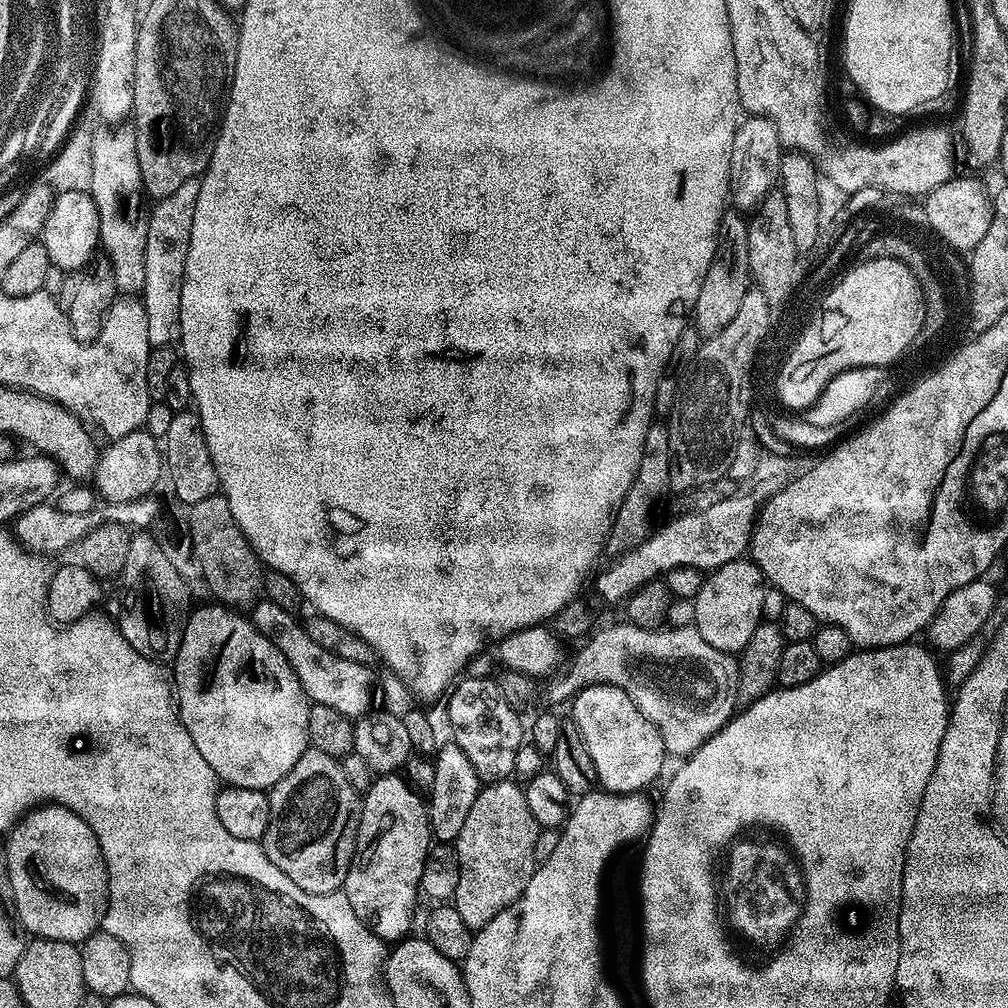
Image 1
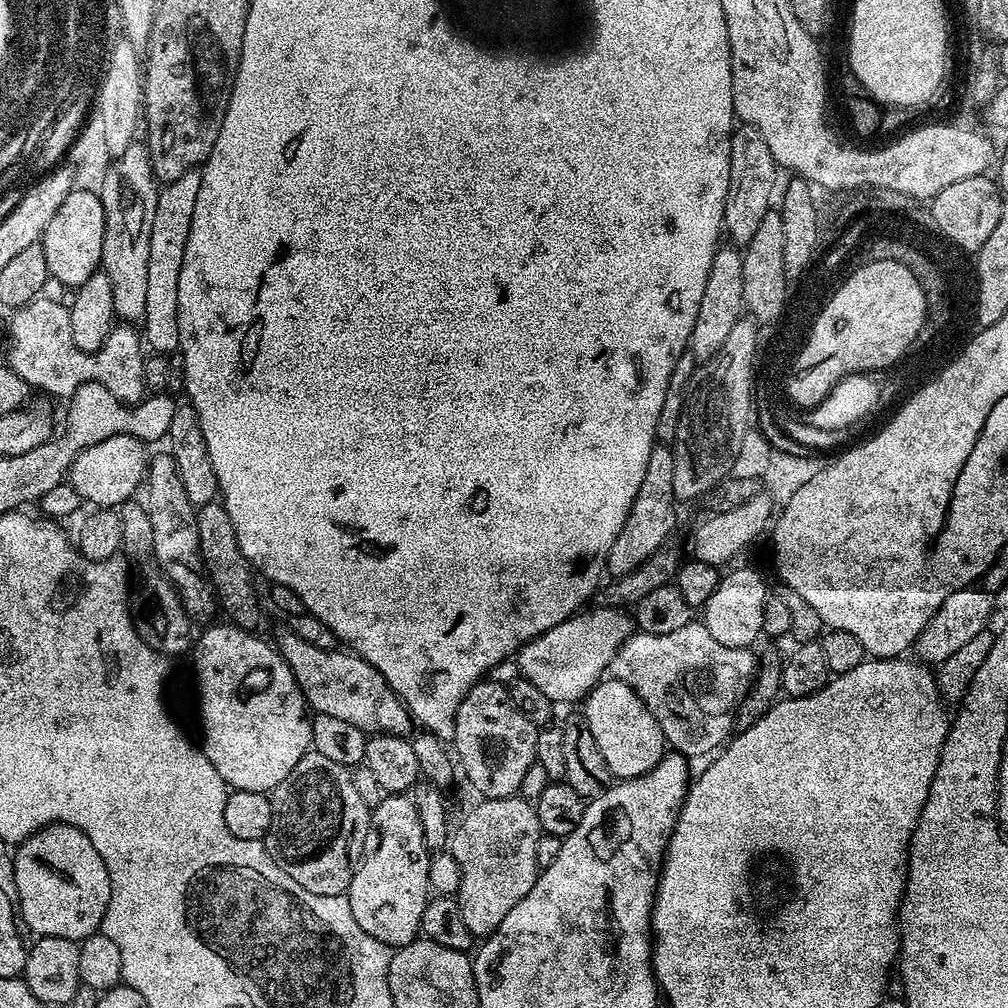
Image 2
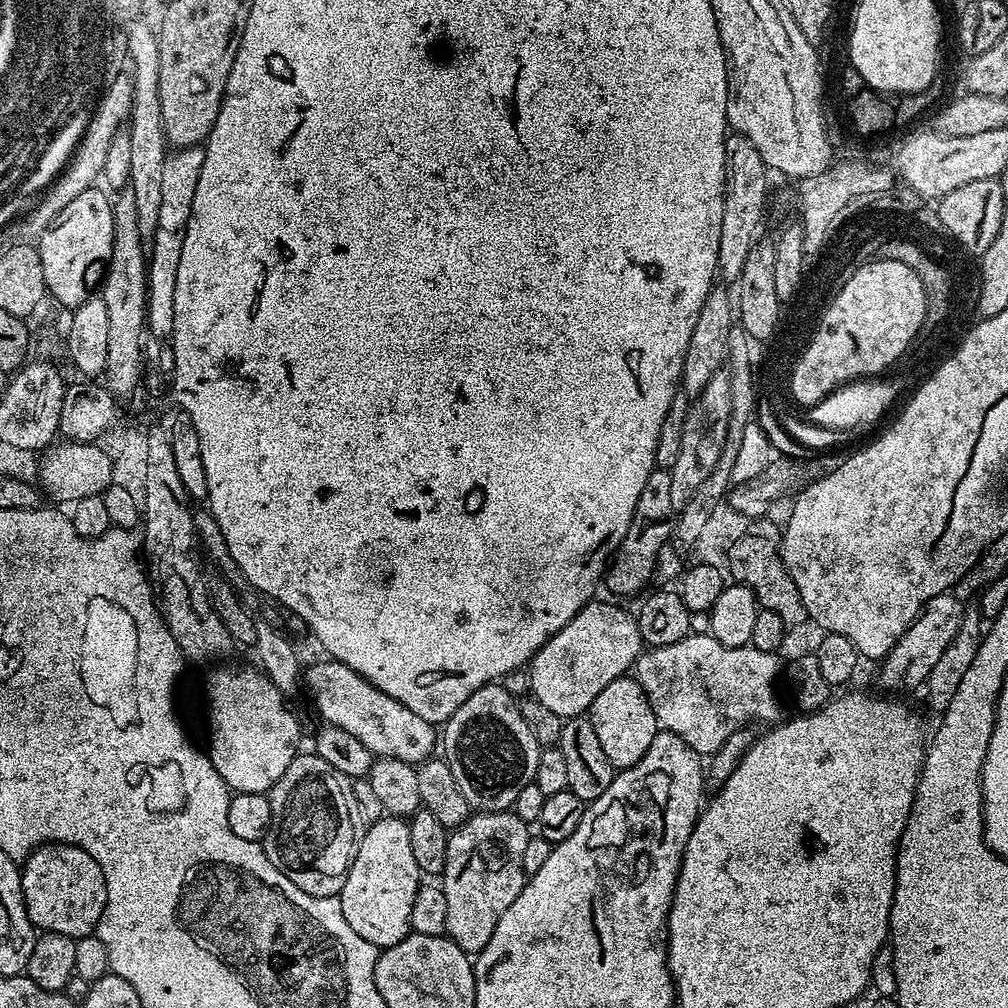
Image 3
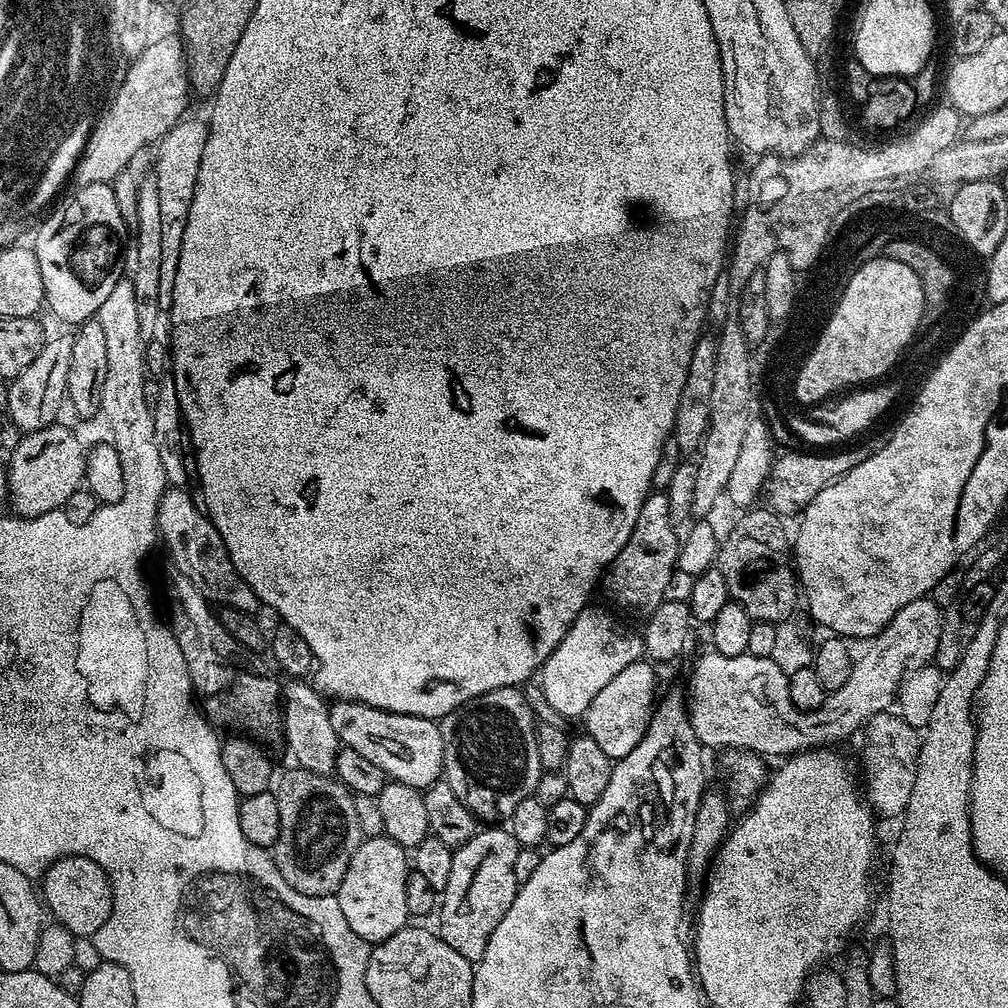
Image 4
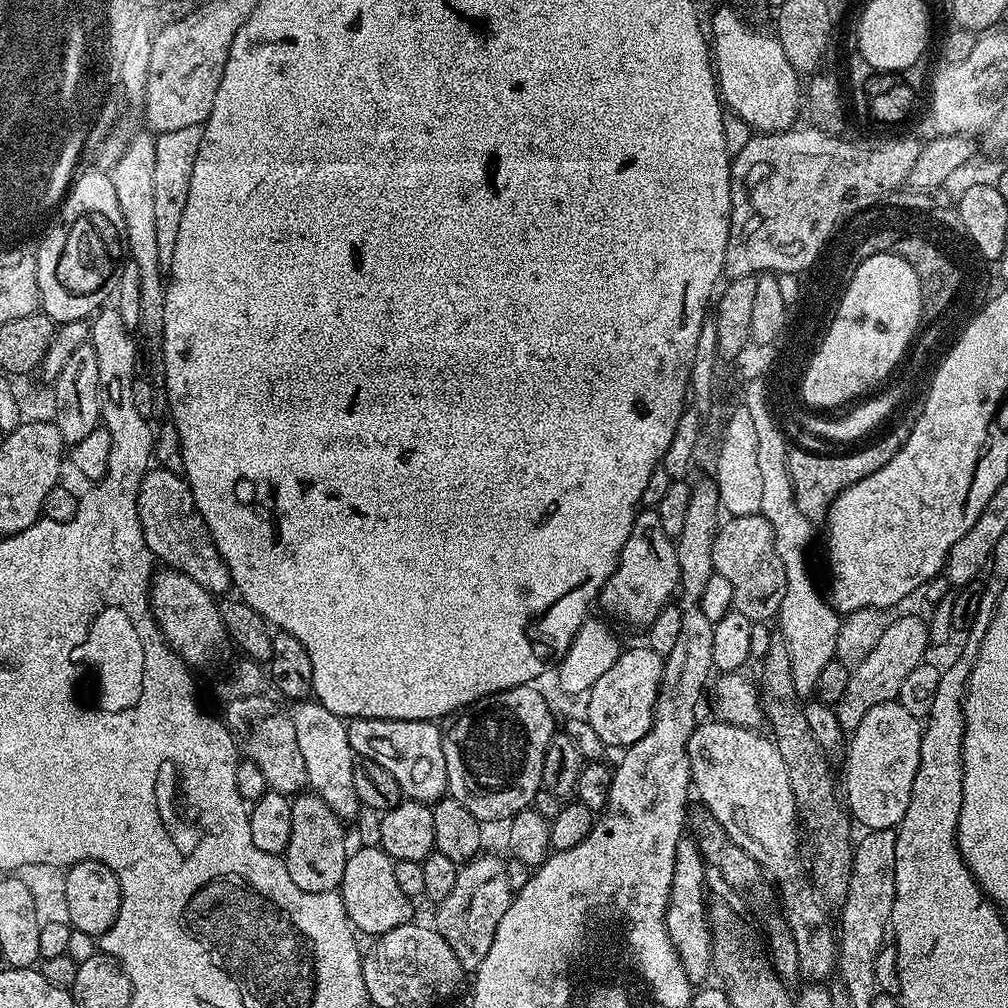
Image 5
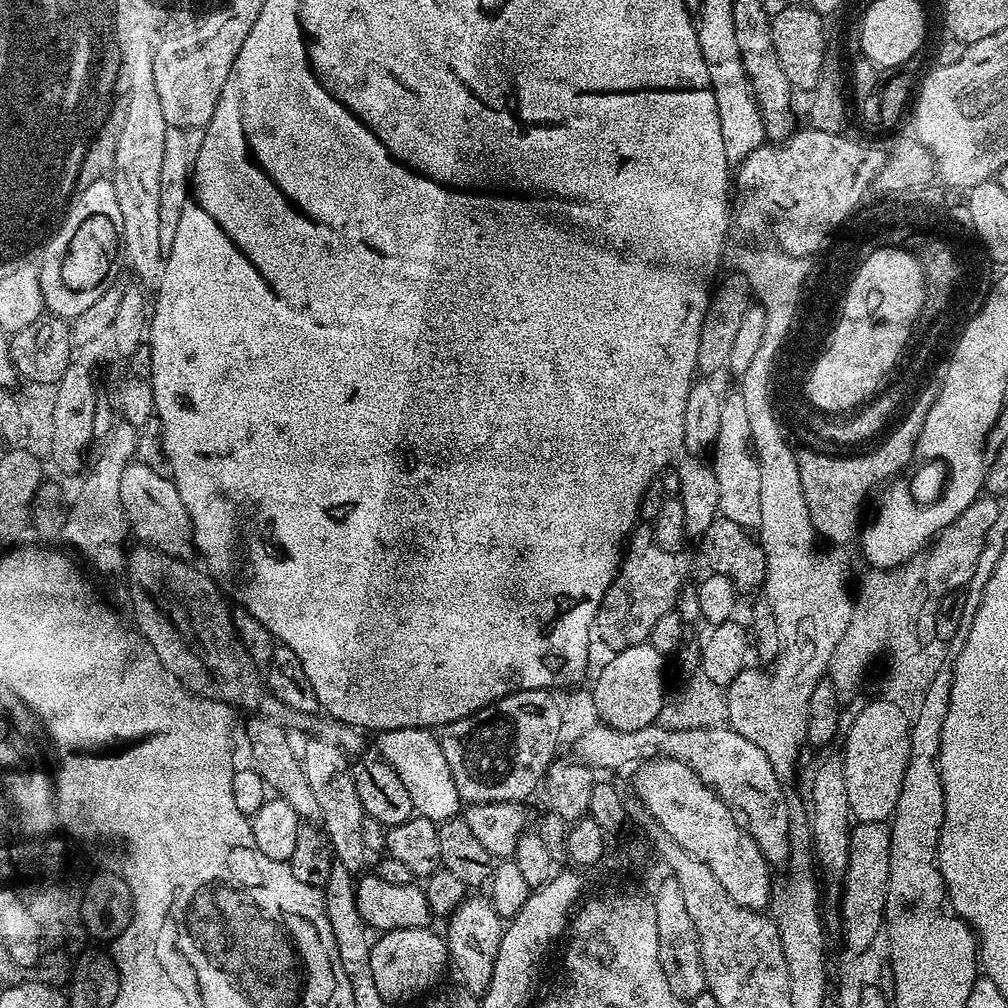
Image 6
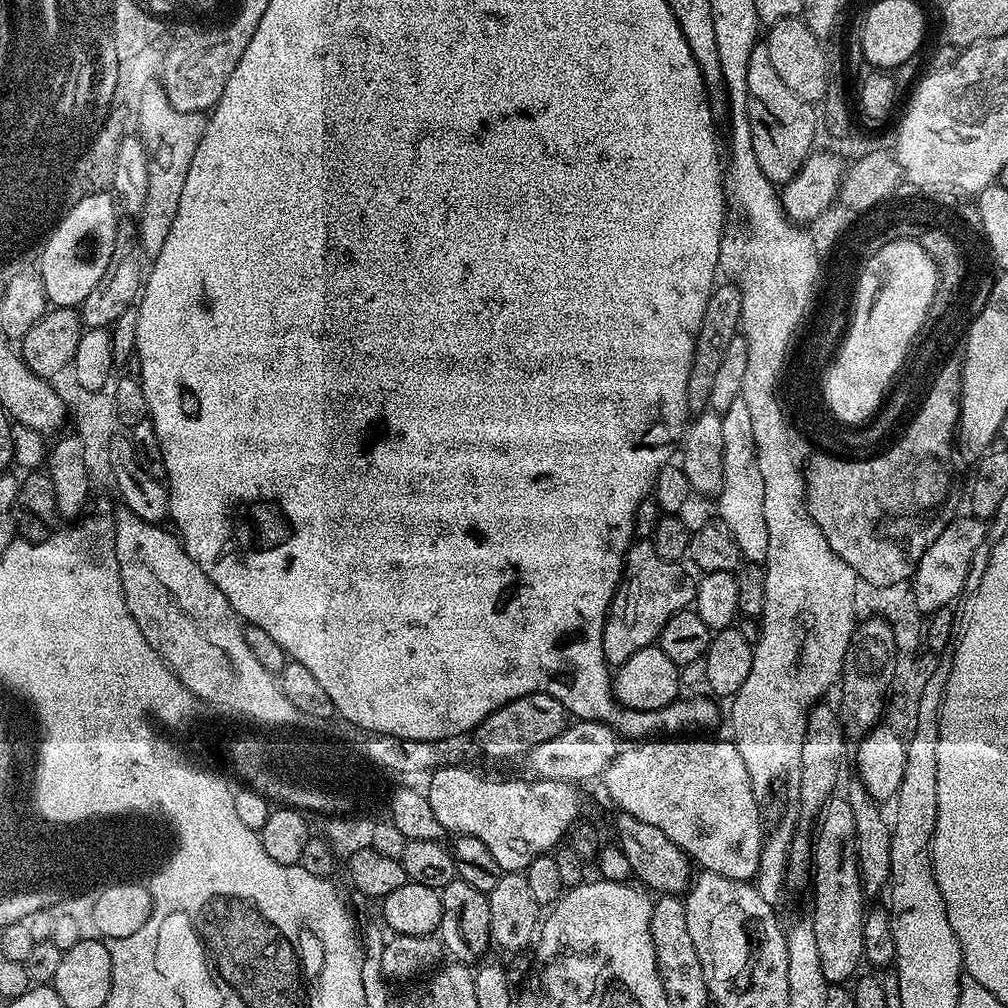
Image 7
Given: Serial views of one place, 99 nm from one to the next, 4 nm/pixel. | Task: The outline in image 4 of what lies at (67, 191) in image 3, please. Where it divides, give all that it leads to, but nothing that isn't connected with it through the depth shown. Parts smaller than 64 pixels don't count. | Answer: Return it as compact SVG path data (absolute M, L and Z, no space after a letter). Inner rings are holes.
M176 38L171 42L154 41L127 65L124 81L108 109L99 113L94 127L88 135L84 149L74 167L76 184L106 184L112 182L119 172L136 156L143 144L153 145L166 135L174 124L185 119L188 108L190 77L186 67L183 41Z

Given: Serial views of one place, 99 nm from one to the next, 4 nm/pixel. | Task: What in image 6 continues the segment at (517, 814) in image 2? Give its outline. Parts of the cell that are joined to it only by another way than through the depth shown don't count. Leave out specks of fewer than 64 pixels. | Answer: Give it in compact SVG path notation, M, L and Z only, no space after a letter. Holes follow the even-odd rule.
M469 895L451 916L447 917L448 932L446 943L451 963L456 964L456 972L465 989L473 996L480 998L488 991L490 978L494 974L494 958L498 958L498 946L502 942L505 921L494 910L491 899L487 895Z

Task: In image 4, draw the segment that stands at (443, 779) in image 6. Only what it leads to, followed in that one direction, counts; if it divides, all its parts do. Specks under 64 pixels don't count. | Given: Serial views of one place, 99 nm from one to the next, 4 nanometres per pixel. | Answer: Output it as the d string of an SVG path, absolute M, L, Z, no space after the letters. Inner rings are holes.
M336 700L328 709L330 724L334 728L339 743L345 748L353 748L380 768L388 780L397 780L406 786L414 786L421 790L428 789L438 780L438 762L444 759L442 734L437 721L427 720L421 716L407 716L401 712L383 712L369 704L359 704L357 700Z

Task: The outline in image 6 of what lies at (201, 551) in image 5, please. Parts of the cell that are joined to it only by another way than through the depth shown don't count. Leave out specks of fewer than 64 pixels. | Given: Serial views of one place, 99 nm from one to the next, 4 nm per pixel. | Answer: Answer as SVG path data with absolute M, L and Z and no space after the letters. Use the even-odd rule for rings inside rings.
M133 460L123 468L121 489L123 512L127 516L129 531L139 543L168 556L189 561L195 557L193 528L189 514L179 497L177 486L171 477L154 473L139 460Z

